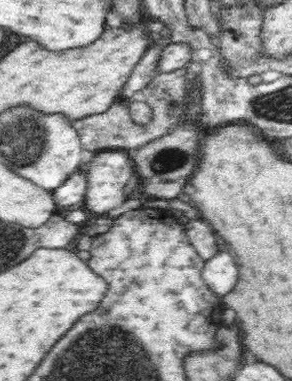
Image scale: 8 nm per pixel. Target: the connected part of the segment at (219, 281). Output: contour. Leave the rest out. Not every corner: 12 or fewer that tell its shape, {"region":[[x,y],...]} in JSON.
{"region":[[217,252],[201,268],[203,280],[225,294],[235,282],[235,262]]}

